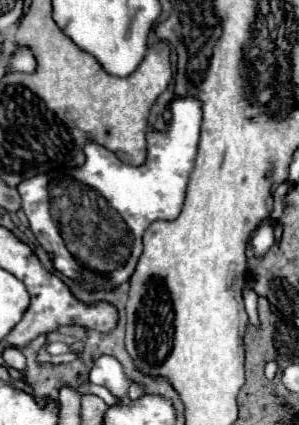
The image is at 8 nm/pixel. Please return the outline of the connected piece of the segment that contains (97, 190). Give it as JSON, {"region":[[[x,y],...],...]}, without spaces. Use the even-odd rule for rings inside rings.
{"region":[[[173,96],[169,102],[171,120],[163,130],[151,130],[147,134],[147,160],[143,166],[123,164],[113,152],[107,148],[87,142],[85,148],[85,164],[67,172],[65,176],[33,176],[19,184],[19,194],[23,200],[23,212],[29,220],[33,234],[39,244],[53,256],[55,268],[63,272],[67,278],[79,280],[89,290],[109,290],[129,280],[133,274],[137,260],[143,252],[141,236],[155,220],[175,220],[183,208],[185,188],[189,174],[195,164],[197,144],[199,144],[199,128],[203,118],[203,102],[195,96]]]}

